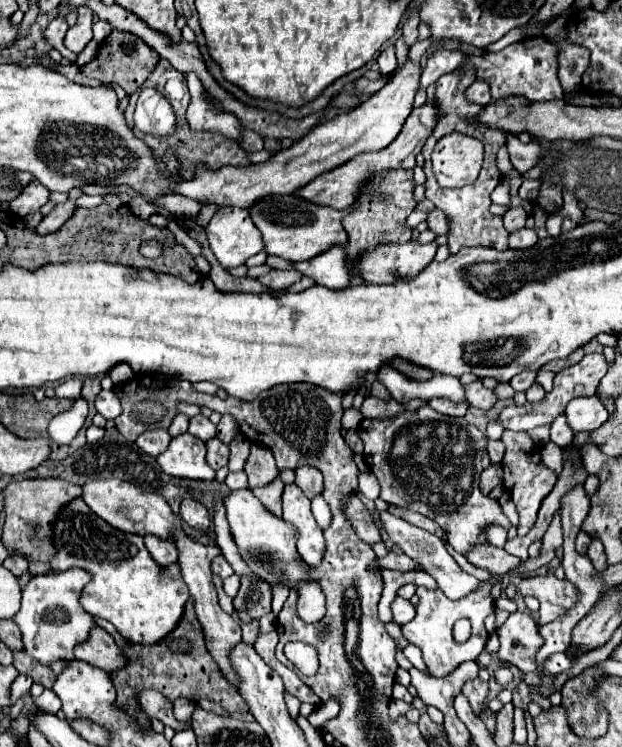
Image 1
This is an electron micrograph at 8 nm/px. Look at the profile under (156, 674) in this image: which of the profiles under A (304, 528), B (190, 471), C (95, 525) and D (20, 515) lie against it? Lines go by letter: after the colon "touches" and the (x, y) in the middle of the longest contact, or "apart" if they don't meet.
A: apart
B: apart
C: touches (166, 634)
D: apart

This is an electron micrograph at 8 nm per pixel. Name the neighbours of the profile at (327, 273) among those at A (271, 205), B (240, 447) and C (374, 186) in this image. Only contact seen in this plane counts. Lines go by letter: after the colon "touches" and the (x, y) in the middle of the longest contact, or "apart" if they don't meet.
A: touches (321, 253)
B: apart
C: touches (346, 255)

